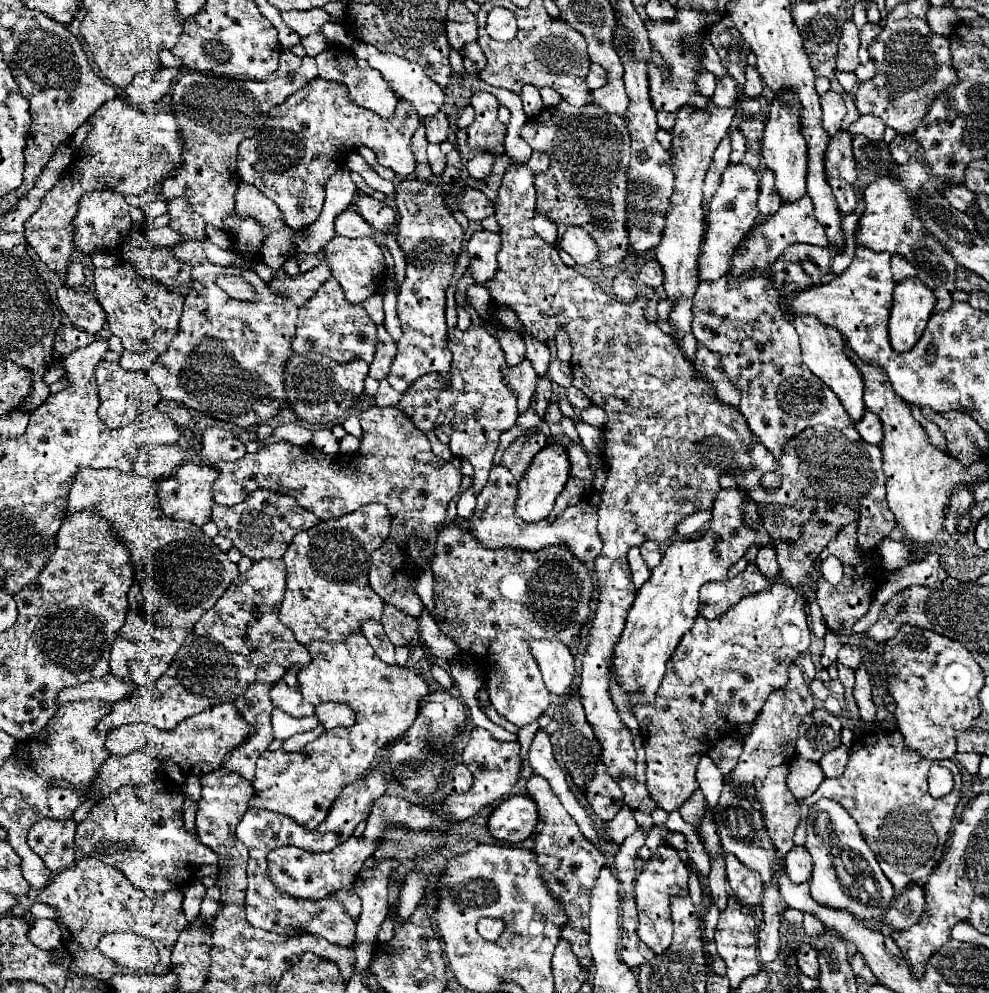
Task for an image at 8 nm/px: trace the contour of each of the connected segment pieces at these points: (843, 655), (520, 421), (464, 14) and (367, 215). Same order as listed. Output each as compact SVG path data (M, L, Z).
M843 644L841 650L839 650L839 662L853 668L853 670L857 670L857 664L863 664L863 656L861 656L859 646Z
M531 408L528 409L527 412L521 414L517 419L516 424L522 428L523 430L528 430L533 427L538 427L541 431L548 431L548 424L543 422L543 420L539 417L536 411Z
M451 2L447 10L447 40L463 56L463 48L477 40L477 18L461 2Z
M363 196L361 200L357 200L357 212L369 224L373 224L373 228L377 228L379 232L389 232L395 228L397 212L395 212L395 208L391 208L389 204L381 202L381 200L375 200L371 196Z

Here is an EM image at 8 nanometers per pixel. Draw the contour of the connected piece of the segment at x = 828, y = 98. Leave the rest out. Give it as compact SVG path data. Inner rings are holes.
M829 90L821 96L823 108L823 128L829 136L835 136L841 130L841 120L845 116L845 100L841 94Z

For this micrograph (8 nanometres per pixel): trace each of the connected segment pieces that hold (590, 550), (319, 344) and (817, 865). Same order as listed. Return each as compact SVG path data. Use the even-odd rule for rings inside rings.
M501 464L493 466L489 474L487 486L479 492L479 506L475 508L475 514L471 518L455 518L455 522L463 528L463 532L469 532L483 548L503 548L513 546L521 550L541 550L545 546L553 544L565 544L579 560L595 560L595 556L601 552L603 542L597 532L597 506L583 500L575 506L569 506L553 524L541 520L541 522L523 522L513 514L513 502L517 496L517 480L513 480L513 474L503 468Z
M329 278L327 282L323 282L319 292L313 298L309 298L307 304L299 308L297 334L291 340L291 348L297 354L321 352L337 362L345 362L351 358L363 358L367 360L367 364L371 364L375 356L375 346L377 346L377 332L375 332L373 320L369 318L363 306L353 308L353 304L345 304L345 296L337 280Z
M819 800L809 808L807 816L807 840L805 848L813 858L813 876L811 876L811 896L833 908L845 908L861 920L875 918L889 908L893 900L893 884L889 884L883 874L873 850L863 840L857 822L845 812L845 808L833 800ZM819 814L825 814L821 832L815 828Z

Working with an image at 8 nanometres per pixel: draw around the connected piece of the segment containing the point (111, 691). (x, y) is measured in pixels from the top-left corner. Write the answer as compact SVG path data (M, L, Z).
M111 672L103 678L97 678L93 682L85 682L85 684L77 684L71 688L63 688L57 696L57 704L59 708L65 706L67 702L75 702L75 700L105 700L105 702L115 702L115 700L123 700L129 692L133 692L137 688L135 682L131 680L123 680L113 676Z

